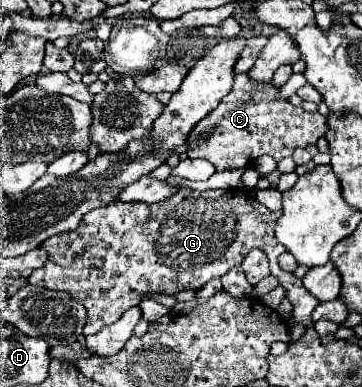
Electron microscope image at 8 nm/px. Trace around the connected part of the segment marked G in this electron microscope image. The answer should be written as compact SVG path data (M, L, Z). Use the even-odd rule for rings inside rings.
M183 187L177 195L163 203L111 203L109 207L101 207L97 211L89 211L85 219L81 221L81 227L77 231L69 231L65 235L55 235L53 239L47 239L41 247L49 253L47 263L41 269L35 269L29 277L31 285L41 285L45 289L61 289L67 291L73 299L85 305L87 323L83 327L85 335L97 333L101 327L111 325L117 321L127 309L139 305L145 293L165 293L175 295L185 289L201 289L207 281L215 277L223 277L229 269L243 263L243 257L251 249L261 249L271 263L271 273L279 279L281 287L287 291L289 301L293 303L293 319L297 323L305 323L307 327L313 325L311 313L319 305L309 291L303 289L301 279L297 279L293 273L283 273L279 269L277 257L285 253L285 247L281 247L273 235L275 223L277 223L279 211L269 211L259 201L251 199L241 189L215 189L215 191L193 191Z

